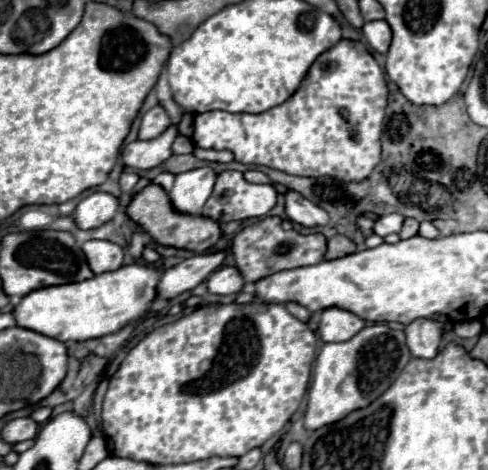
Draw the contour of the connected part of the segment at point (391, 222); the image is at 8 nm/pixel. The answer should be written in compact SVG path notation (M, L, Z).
M392 213L392 215L384 215L384 217L378 217L374 221L374 233L380 235L380 237L386 237L390 233L400 233L400 227L402 227L402 221L404 217L398 215L398 213Z

